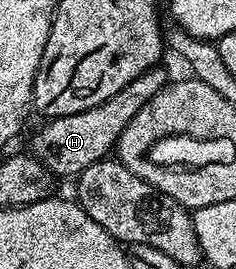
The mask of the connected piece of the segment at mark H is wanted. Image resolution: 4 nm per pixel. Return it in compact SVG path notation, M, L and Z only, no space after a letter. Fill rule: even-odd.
M155 66L140 74L140 78L132 78L132 82L124 86L124 90L100 102L100 106L47 119L46 125L31 138L29 151L49 172L54 173L55 177L77 177L79 172L92 166L92 162L105 160L115 151L120 134L124 134L128 122L132 122L132 118L144 106L148 106L148 102L152 102L152 98L156 98L156 94L160 94L160 90L164 90L171 80L172 76L169 76L162 66Z

